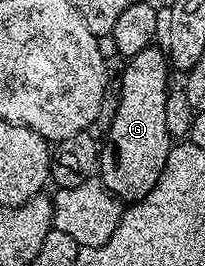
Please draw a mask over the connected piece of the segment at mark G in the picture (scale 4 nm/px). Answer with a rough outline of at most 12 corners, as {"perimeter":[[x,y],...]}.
{"perimeter":[[154,45],[124,66],[101,184],[136,201],[167,165],[171,64]]}

